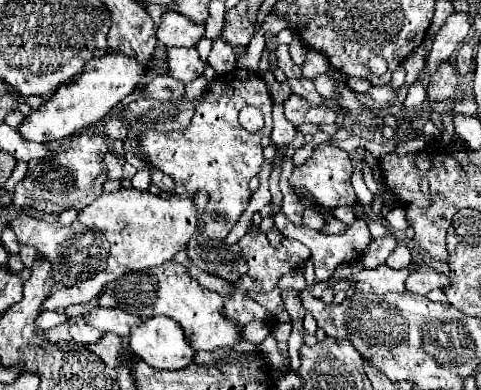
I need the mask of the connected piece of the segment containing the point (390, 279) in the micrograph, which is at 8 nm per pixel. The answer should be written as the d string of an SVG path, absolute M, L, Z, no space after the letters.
M409 264L407 268L395 270L389 266L379 266L375 270L361 270L357 276L351 278L351 282L357 282L357 288L361 286L361 292L367 294L385 294L385 292L403 292L405 278L411 276L417 270L415 264Z

